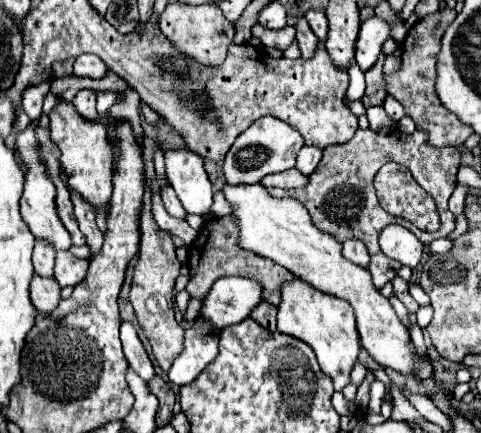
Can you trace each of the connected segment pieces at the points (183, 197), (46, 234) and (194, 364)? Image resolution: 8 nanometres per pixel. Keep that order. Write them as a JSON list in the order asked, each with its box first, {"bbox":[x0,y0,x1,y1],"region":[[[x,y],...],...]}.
[{"bbox":[164,148,212,216],"region":[[[182,148],[182,150],[166,150],[164,158],[166,158],[166,176],[172,184],[172,188],[176,190],[176,196],[180,198],[182,206],[186,208],[186,212],[204,216],[212,206],[212,186],[210,186],[208,174],[204,170],[202,156],[196,154],[194,150]]]},{"bbox":[16,122,72,250],"region":[[[34,122],[28,124],[26,130],[22,130],[20,134],[16,134],[16,154],[18,154],[18,158],[20,158],[22,166],[24,166],[24,174],[26,174],[24,192],[22,192],[22,198],[20,198],[22,218],[26,220],[30,232],[36,238],[50,240],[56,250],[68,250],[72,246],[70,234],[62,226],[62,222],[58,218],[58,212],[56,212],[56,186],[50,180],[50,176],[48,176],[48,168],[40,160],[40,144],[38,144],[38,138],[36,138],[36,126],[34,126]]]},{"bbox":[168,320,218,386],"region":[[[202,320],[192,322],[186,328],[184,352],[174,360],[168,370],[168,378],[176,386],[192,384],[200,372],[216,358],[218,354],[218,328],[210,328],[210,324],[202,324]]]}]

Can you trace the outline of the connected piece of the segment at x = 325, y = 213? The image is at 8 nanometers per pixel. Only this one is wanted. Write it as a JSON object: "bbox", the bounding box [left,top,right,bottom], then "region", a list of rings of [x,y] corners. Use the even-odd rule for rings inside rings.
{"bbox":[268,130,460,290],"region":[[[358,130],[352,140],[346,144],[336,144],[324,148],[324,156],[318,164],[318,168],[310,174],[308,186],[300,190],[284,190],[284,188],[268,188],[268,192],[276,198],[290,196],[298,200],[312,216],[314,226],[322,232],[332,234],[336,240],[346,240],[348,236],[358,238],[366,244],[370,252],[370,264],[368,272],[372,274],[374,286],[380,290],[386,282],[392,282],[396,276],[396,270],[402,266],[400,262],[388,258],[378,248],[378,236],[382,228],[388,224],[398,222],[392,214],[384,212],[380,208],[380,202],[376,198],[374,190],[374,174],[384,166],[386,162],[400,162],[404,164],[412,174],[416,174],[416,182],[434,198],[438,214],[440,214],[440,228],[436,232],[422,232],[416,226],[410,226],[410,230],[416,234],[418,240],[432,242],[434,238],[442,238],[454,230],[454,214],[448,210],[448,200],[456,188],[456,172],[460,166],[460,152],[458,148],[426,148],[426,132],[414,132],[414,134],[402,134],[398,130],[392,130],[388,134],[376,134],[372,130]]]}

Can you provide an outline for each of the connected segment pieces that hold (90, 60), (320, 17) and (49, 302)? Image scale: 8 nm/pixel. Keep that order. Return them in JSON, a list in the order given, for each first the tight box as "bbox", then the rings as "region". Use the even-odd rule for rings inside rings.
[{"bbox":[74,54,106,78],"region":[[[82,54],[76,58],[74,62],[74,74],[76,76],[88,76],[88,78],[102,78],[106,74],[106,66],[102,64],[102,60],[98,60],[98,56],[94,54]]]},{"bbox":[306,10,328,40],"region":[[[308,10],[306,12],[306,20],[308,20],[312,32],[318,36],[318,40],[324,40],[326,38],[326,32],[328,32],[326,14],[322,10]]]},{"bbox":[30,274,60,314],"region":[[[34,274],[32,282],[30,282],[30,300],[38,312],[50,314],[58,306],[58,300],[60,300],[58,282],[54,278]]]}]

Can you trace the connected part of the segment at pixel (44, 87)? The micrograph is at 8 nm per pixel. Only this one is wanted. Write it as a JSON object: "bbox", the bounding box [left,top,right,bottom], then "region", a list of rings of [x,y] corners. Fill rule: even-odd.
{"bbox":[22,82,48,120],"region":[[[48,82],[26,88],[22,96],[22,108],[30,116],[30,120],[38,120],[42,116],[42,100],[46,92],[48,92]]]}

